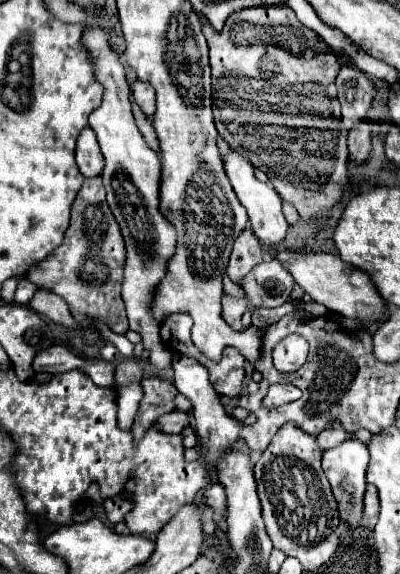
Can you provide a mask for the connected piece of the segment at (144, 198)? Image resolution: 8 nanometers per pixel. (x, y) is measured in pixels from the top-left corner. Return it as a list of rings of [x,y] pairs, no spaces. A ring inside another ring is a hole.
[[[85,26],[81,42],[93,58],[95,80],[105,88],[99,108],[89,114],[89,126],[95,130],[105,158],[105,168],[101,176],[107,190],[107,202],[127,242],[123,300],[127,306],[129,326],[131,330],[141,334],[141,344],[149,352],[149,364],[155,370],[165,372],[173,368],[173,356],[159,338],[159,322],[155,322],[151,314],[147,314],[147,298],[151,298],[155,282],[163,278],[167,254],[175,250],[175,230],[171,230],[171,226],[167,226],[167,222],[163,222],[163,216],[159,214],[159,156],[147,146],[143,134],[135,124],[131,112],[131,86],[125,76],[125,64],[111,46],[111,34],[103,26]]]

